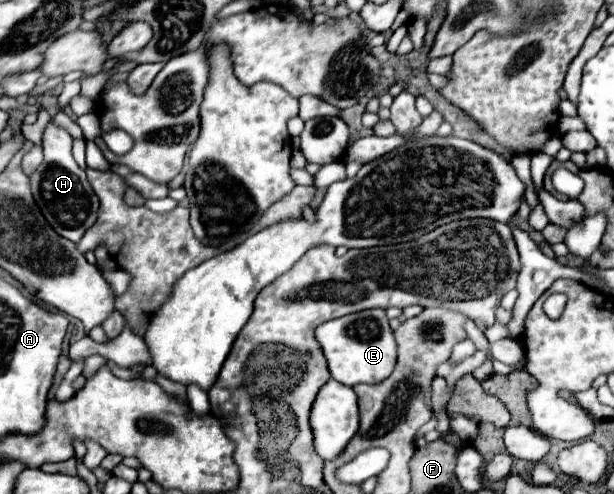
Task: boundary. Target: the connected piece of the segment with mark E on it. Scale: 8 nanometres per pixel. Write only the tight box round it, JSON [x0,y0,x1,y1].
[316,309,396,387]

